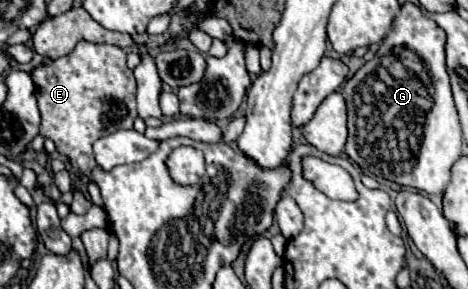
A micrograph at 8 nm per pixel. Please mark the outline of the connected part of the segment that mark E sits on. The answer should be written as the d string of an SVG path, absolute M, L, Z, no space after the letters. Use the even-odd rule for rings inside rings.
M80 41L76 49L52 63L36 67L32 81L38 89L42 115L40 135L56 143L56 151L70 157L82 175L94 169L92 143L120 129L132 129L136 113L136 79L126 65L126 51L116 45L96 45Z

